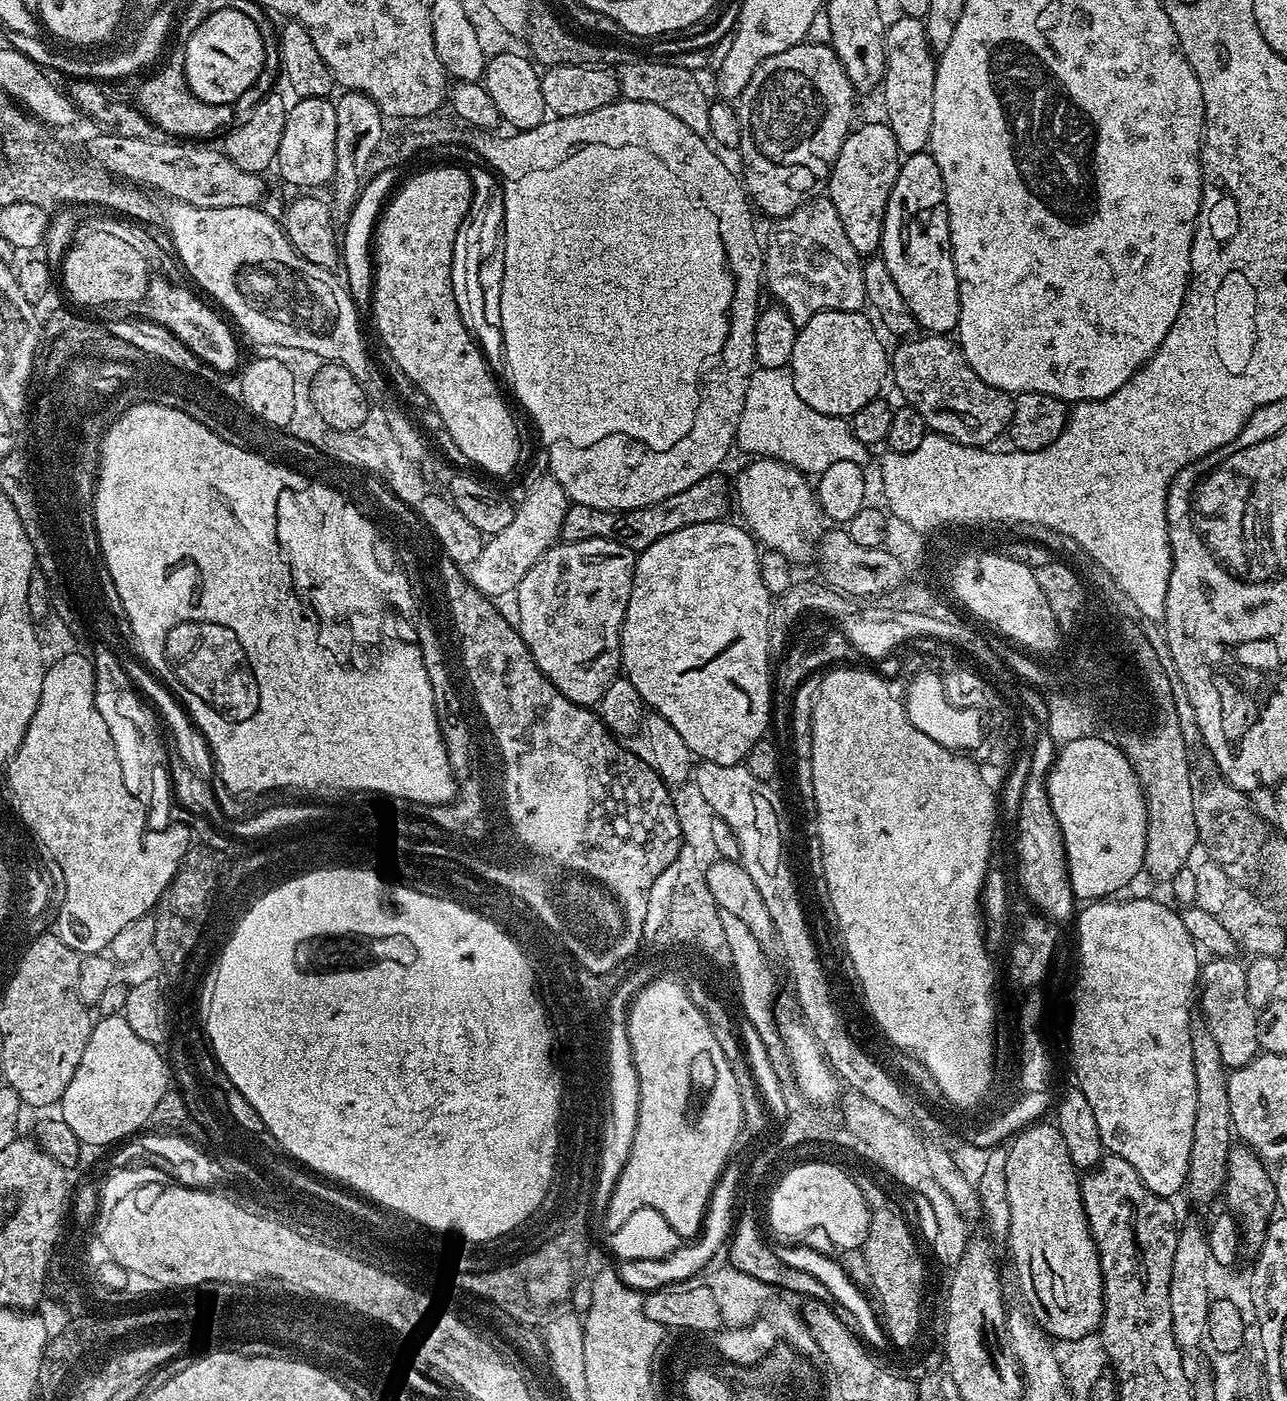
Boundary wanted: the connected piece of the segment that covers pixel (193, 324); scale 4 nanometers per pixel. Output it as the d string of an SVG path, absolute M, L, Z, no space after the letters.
M152 278L149 279L147 294L142 301L142 312L144 316L152 312L152 322L160 324L185 346L192 344L189 349L214 371L234 373L241 363L240 348L236 345L237 333L233 325L207 299L201 299L180 284Z

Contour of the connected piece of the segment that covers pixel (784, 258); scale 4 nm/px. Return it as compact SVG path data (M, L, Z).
M813 198L798 206L788 216L779 217L775 221L776 229L772 237L766 240L764 253L763 283L772 291L777 305L788 311L790 318L798 326L810 322L814 314L825 310L841 312L859 312L865 307L864 298L864 265L854 261L850 238L846 238L846 230L842 230L842 222L838 218L838 210L827 198Z

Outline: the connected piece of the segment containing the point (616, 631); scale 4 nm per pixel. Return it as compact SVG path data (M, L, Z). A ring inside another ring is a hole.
M606 538L557 542L534 562L516 586L526 646L542 674L570 702L599 705L604 689L621 671L620 631L630 602L637 553Z

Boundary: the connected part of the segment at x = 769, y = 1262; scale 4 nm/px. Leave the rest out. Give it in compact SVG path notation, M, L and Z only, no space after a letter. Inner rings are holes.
M742 1211L739 1213L738 1219L731 1231L730 1239L726 1244L728 1250L727 1263L740 1270L743 1274L748 1274L754 1279L764 1284L768 1284L775 1290L783 1290L785 1293L797 1292L800 1296L808 1296L809 1301L830 1305L834 1318L838 1318L838 1322L842 1322L846 1327L855 1329L854 1314L850 1314L850 1310L846 1310L846 1306L842 1306L842 1302L832 1299L830 1290L826 1290L826 1286L822 1286L822 1282L818 1282L818 1278L813 1278L811 1274L805 1274L803 1270L794 1270L794 1266L786 1266L786 1262L782 1262L782 1258L778 1258L776 1248L768 1245L764 1241L764 1236L760 1233L760 1228L756 1225L756 1220L750 1213Z

